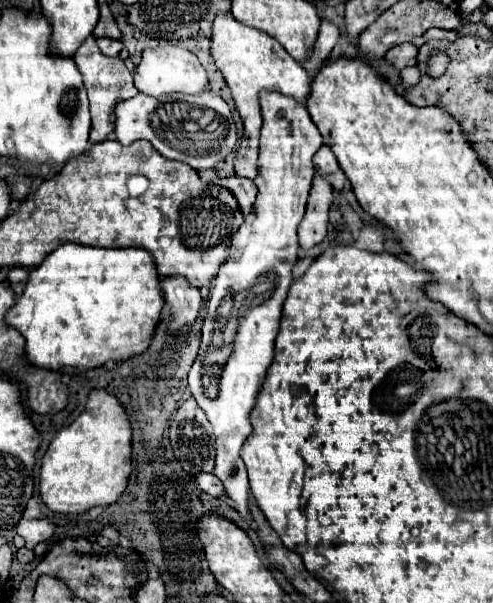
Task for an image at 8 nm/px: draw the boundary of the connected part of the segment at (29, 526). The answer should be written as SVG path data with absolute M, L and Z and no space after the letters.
M22 518L20 524L16 526L16 532L26 540L26 548L34 548L38 542L44 542L48 538L52 538L54 530L52 530L52 522L46 518L38 518L38 520L28 520Z

